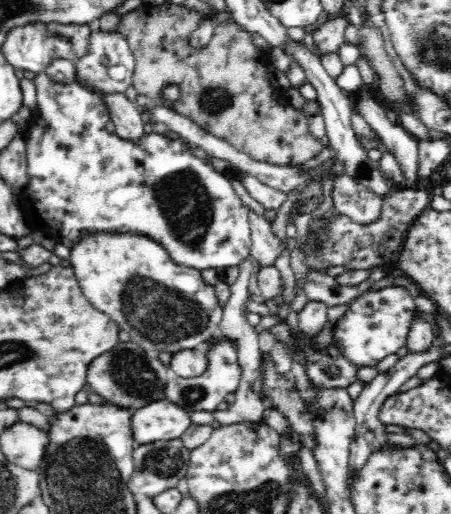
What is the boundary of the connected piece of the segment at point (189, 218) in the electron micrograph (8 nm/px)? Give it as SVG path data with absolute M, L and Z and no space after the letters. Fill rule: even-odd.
M46 71L38 73L32 81L36 85L37 91L38 107L35 117L37 123L30 129L26 128L25 132L22 133L26 140L27 185L19 197L21 209L24 211L24 217L27 219L31 230L53 237L56 242L62 243L68 249L74 247L74 243L78 241L80 235L94 235L94 233L133 233L134 235L143 235L163 245L174 263L198 271L217 269L223 272L228 267L236 267L244 259L248 259L252 249L251 229L248 222L249 209L234 192L230 175L217 172L209 157L203 159L194 156L180 140L170 139L165 133L151 132L149 135L146 134L136 140L122 139L112 126L110 114L103 97L94 93L94 91L82 87L76 81L70 84L58 84L46 76Z

